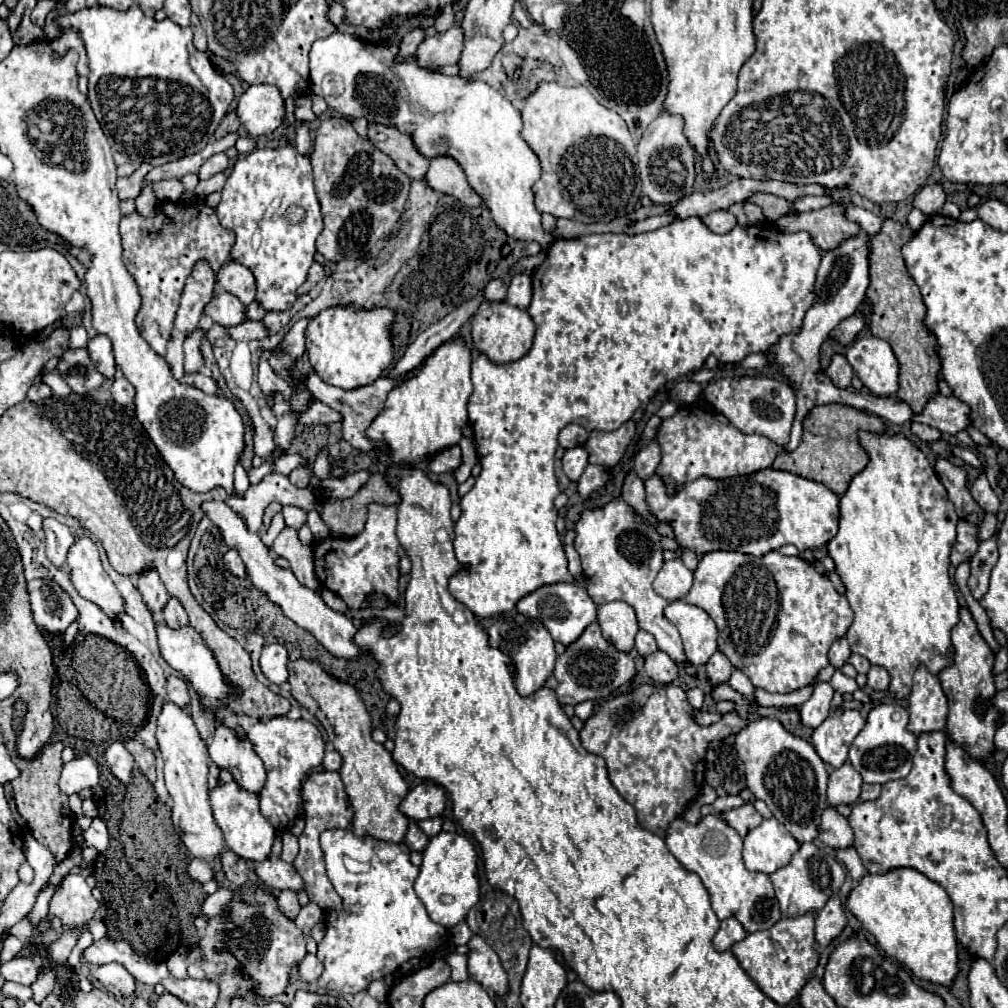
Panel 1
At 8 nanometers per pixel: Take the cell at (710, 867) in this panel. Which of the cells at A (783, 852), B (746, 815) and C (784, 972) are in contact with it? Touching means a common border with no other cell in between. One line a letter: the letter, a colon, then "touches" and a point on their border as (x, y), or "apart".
A: touches (744, 863)
B: touches (731, 826)
C: touches (767, 928)

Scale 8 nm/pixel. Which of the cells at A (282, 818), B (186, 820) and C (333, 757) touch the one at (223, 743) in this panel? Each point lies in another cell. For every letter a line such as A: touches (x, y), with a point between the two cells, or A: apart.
A: touches (260, 760)
B: touches (208, 753)
C: apart

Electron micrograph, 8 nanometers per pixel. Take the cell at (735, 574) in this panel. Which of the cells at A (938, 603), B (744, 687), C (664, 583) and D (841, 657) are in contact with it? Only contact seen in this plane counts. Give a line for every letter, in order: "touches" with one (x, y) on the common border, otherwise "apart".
A: touches (852, 612)
B: touches (746, 676)
C: touches (690, 587)
D: touches (830, 647)

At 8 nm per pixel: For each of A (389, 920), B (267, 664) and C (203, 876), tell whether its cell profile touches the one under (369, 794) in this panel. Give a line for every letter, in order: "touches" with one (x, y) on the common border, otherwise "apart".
A: touches (388, 841)
B: touches (288, 672)
C: apart

